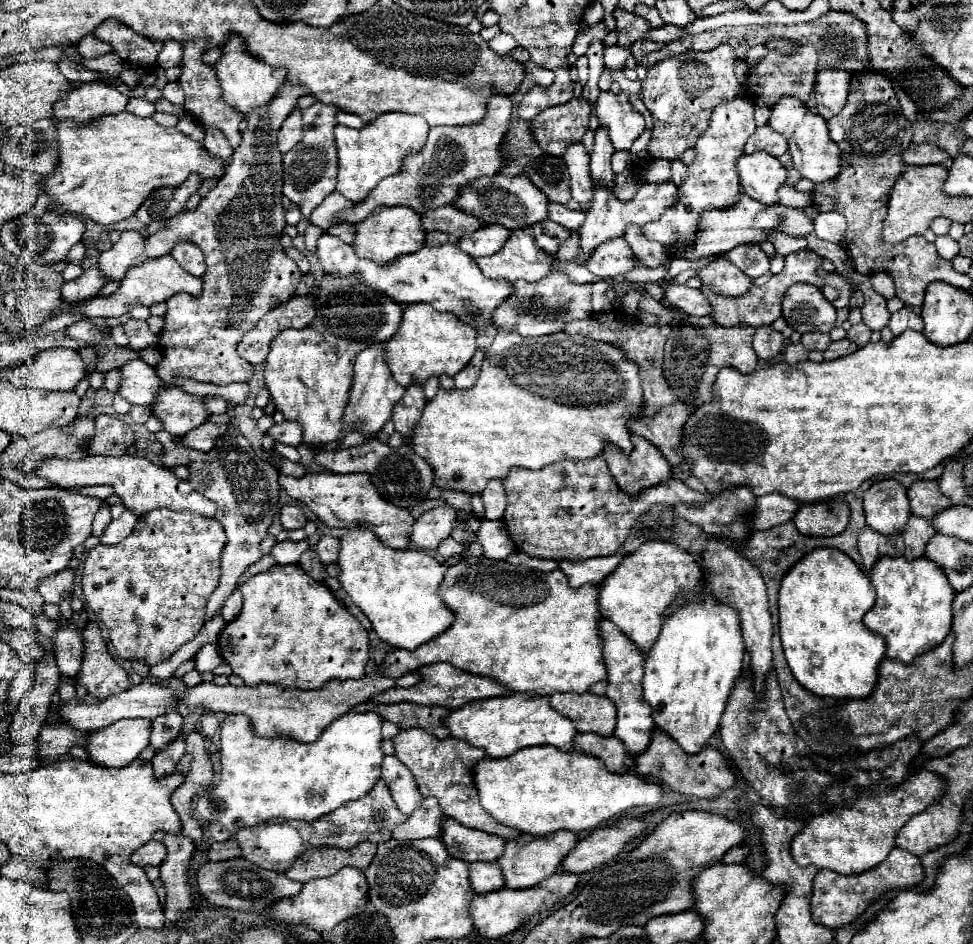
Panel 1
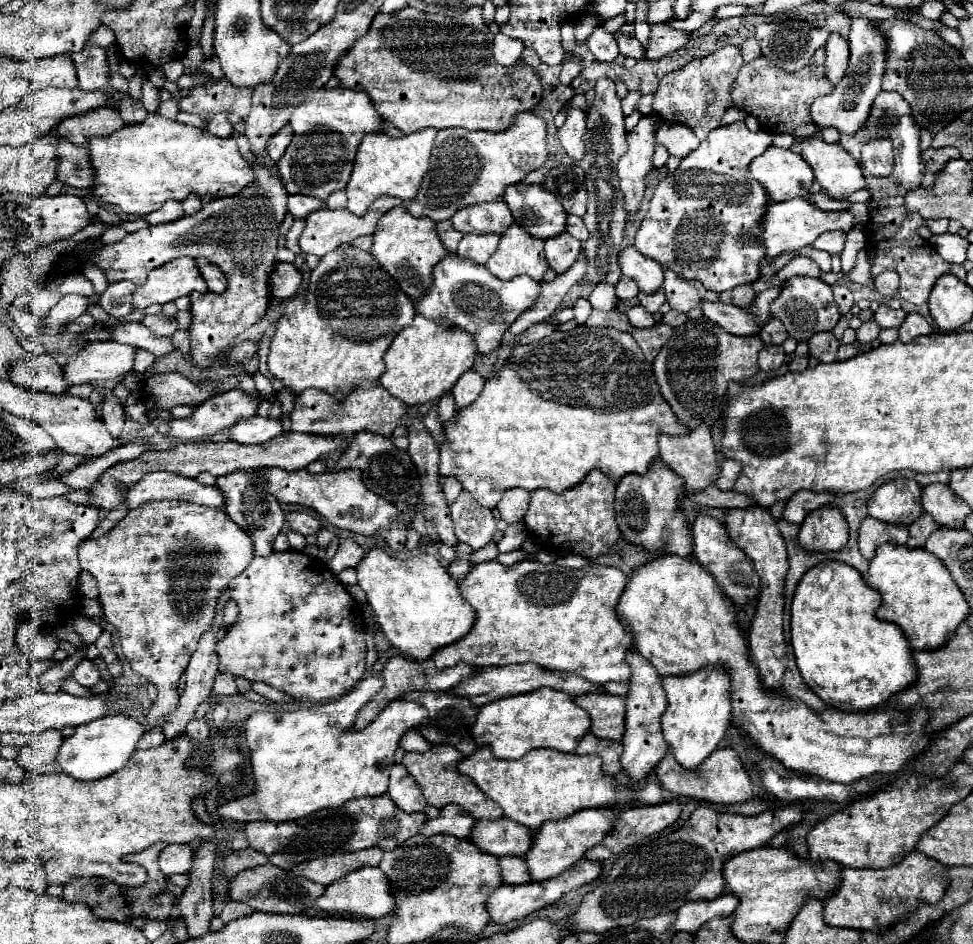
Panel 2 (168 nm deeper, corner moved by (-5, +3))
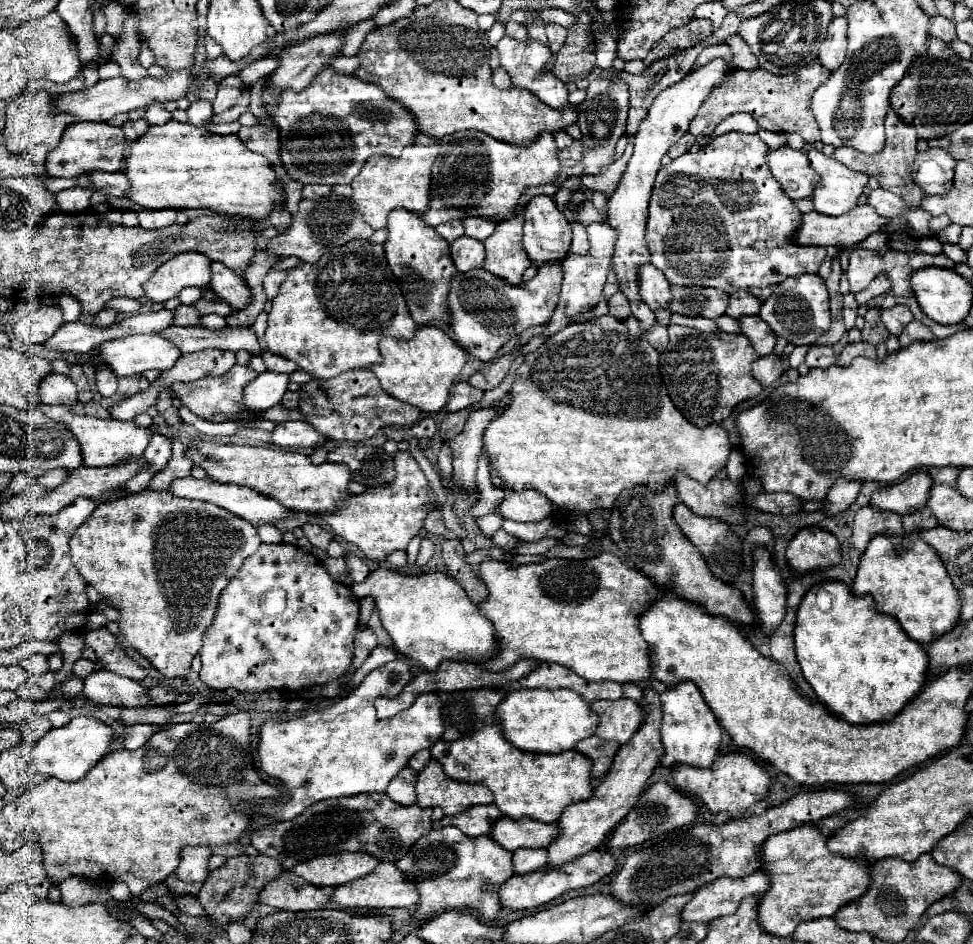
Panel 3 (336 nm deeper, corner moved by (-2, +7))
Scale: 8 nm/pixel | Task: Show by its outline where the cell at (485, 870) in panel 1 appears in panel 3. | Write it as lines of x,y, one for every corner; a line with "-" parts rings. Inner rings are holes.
518,848
516,852
512,852
512,866
516,874
526,874
526,872
534,872
540,870
542,866
546,866
546,850
532,850
532,848

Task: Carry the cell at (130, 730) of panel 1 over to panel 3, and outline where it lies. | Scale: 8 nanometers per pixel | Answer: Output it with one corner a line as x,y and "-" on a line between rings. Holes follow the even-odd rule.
76,716
66,726
52,728
48,734
44,734
36,742
32,764
44,776
54,776
54,778
66,780
66,782
82,780
110,752
114,736
116,734
114,734
112,726
108,726
100,720
88,718
88,716

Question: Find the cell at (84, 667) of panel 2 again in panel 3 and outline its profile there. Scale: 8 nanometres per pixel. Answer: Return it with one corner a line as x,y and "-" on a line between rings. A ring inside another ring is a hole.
94,670
84,678
82,694
94,702
110,706
146,706
152,704
146,698
146,688
138,682
112,674
108,670

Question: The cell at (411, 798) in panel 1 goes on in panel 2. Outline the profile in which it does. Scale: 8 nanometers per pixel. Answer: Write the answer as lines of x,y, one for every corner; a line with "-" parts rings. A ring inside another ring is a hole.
403,764
393,766
387,794
405,812
423,812
427,806
421,788
417,786
417,782
413,782
413,776
407,772

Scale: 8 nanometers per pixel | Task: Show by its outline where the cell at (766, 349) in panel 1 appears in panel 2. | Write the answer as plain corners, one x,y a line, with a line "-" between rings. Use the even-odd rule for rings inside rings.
765,346
759,354
759,368
769,372
777,370
785,362
785,352
781,346

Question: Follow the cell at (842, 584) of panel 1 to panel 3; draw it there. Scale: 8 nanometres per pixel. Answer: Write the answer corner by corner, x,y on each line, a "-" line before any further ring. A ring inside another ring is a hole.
826,582
826,588
832,598
830,610
818,608
814,588
804,594
798,606
794,640
802,674
806,674
806,682
810,682
818,700
830,712
846,718
846,722
858,724
890,720
890,716
898,714
898,710
902,710
902,706
906,706
906,702
910,702
926,684
928,656
918,642
908,638
896,618
880,614
876,610
870,596
856,596
844,582

